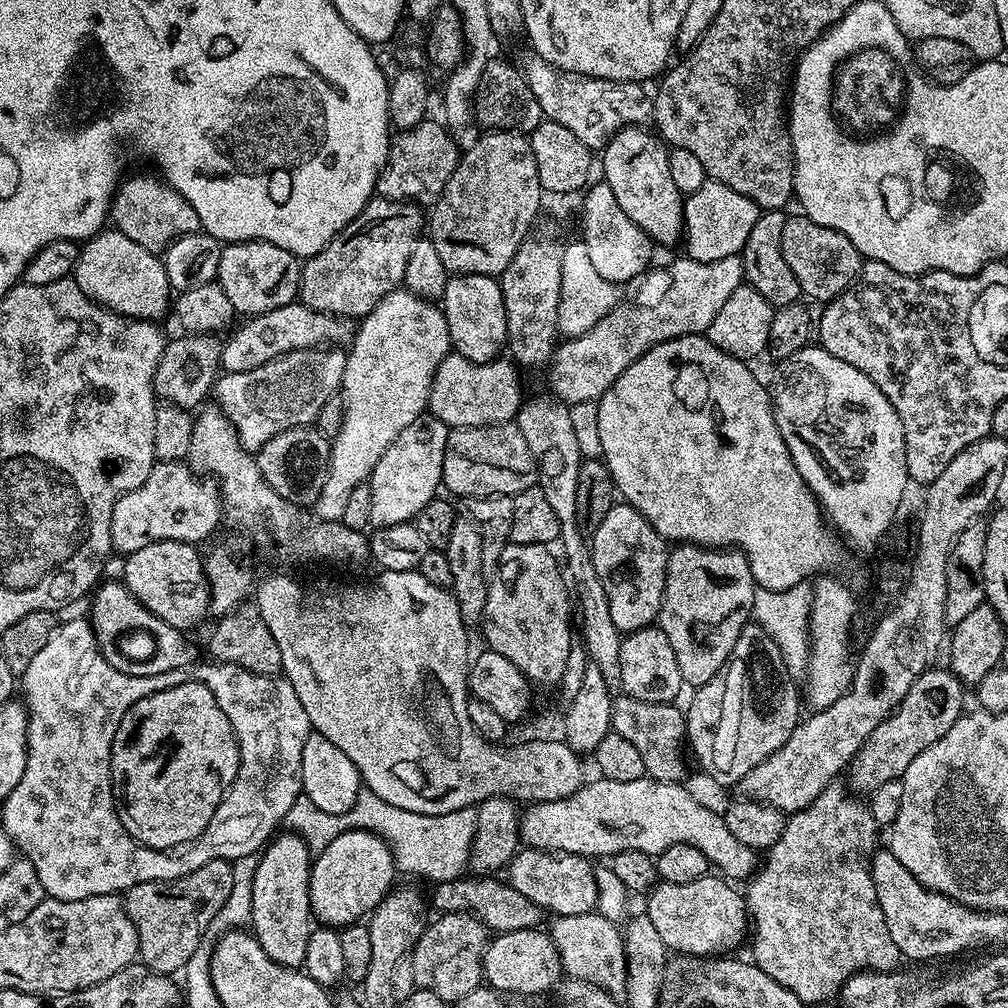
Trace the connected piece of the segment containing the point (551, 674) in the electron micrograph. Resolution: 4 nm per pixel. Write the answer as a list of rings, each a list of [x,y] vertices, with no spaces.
[[[509,542],[502,550],[500,567],[491,573],[488,581],[482,621],[484,640],[488,643],[485,645],[502,654],[502,658],[510,658],[533,685],[559,685],[574,635],[570,584],[557,557],[556,560],[552,557],[552,551],[551,547],[542,544]]]

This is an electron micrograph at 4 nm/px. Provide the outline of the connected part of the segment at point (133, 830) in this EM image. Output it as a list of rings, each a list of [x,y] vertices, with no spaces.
[[[189,678],[166,690],[158,690],[138,702],[134,702],[134,706],[130,706],[130,710],[126,710],[112,743],[112,801],[116,804],[118,818],[124,829],[145,848],[176,850],[181,846],[187,846],[199,838],[202,830],[206,830],[206,826],[210,826],[210,818],[214,818],[214,810],[218,810],[224,793],[234,782],[239,765],[240,751],[236,741],[236,731],[232,729],[230,718],[226,718],[226,714],[222,714],[222,706],[218,706],[218,702],[214,702],[214,694],[210,694],[210,690],[206,690],[206,686],[199,684],[195,678]]]

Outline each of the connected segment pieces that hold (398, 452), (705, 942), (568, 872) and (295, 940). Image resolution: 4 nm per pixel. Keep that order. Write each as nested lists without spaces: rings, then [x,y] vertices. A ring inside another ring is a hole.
[[[425,414],[410,422],[410,426],[386,446],[386,454],[378,458],[378,466],[374,466],[366,481],[370,486],[370,525],[373,529],[415,521],[422,506],[437,499],[439,492],[436,491],[441,491],[444,478],[442,462],[449,431],[448,425],[437,416]]]
[[[716,874],[698,878],[698,882],[657,883],[647,893],[646,911],[650,922],[654,922],[665,949],[685,952],[692,958],[712,958],[717,954],[728,954],[731,948],[745,943],[750,932],[748,906],[743,895],[732,888],[727,879]]]
[[[521,847],[516,857],[508,863],[506,880],[514,890],[518,890],[518,894],[530,898],[530,902],[537,904],[545,913],[558,916],[593,911],[598,898],[593,863],[583,856],[572,856],[569,852],[543,852],[540,848]]]
[[[291,830],[273,835],[259,853],[252,879],[251,931],[274,962],[299,969],[306,958],[306,946],[314,927],[310,902],[310,874],[314,853],[301,836]]]

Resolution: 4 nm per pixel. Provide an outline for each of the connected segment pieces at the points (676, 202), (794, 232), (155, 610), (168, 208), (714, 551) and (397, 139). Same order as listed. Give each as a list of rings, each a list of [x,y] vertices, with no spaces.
[[[629,126],[615,132],[602,149],[603,183],[614,190],[614,198],[618,206],[622,206],[626,218],[642,229],[656,246],[679,245],[684,235],[685,197],[680,195],[670,175],[669,151],[669,145],[655,131],[644,126]]]
[[[803,214],[785,219],[782,226],[782,258],[786,258],[786,266],[794,270],[794,278],[798,278],[801,293],[809,301],[827,302],[838,298],[851,284],[856,283],[860,274],[862,257],[860,251],[846,238],[846,234],[838,234],[838,230],[818,226],[818,222],[809,220]]]
[[[159,540],[150,542],[150,546],[142,546],[142,550],[134,550],[134,554],[124,557],[124,578],[123,585],[150,614],[158,614],[162,622],[181,630],[188,630],[191,624],[196,624],[203,614],[204,608],[210,604],[210,585],[208,576],[204,572],[204,561],[201,549],[194,544],[187,544],[181,540]]]
[[[153,176],[146,177],[133,188],[117,187],[112,198],[110,220],[116,223],[113,224],[115,231],[126,234],[126,238],[138,242],[138,246],[146,246],[146,250],[160,254],[178,237],[201,231],[201,226],[194,206],[190,206],[190,202],[186,202],[186,198],[182,198],[182,194],[178,194],[169,184]]]
[[[680,542],[669,551],[658,626],[670,638],[685,685],[701,688],[710,678],[719,676],[734,650],[734,642],[738,642],[738,634],[750,623],[757,587],[739,550]]]
[[[425,118],[421,124],[405,132],[397,131],[388,145],[388,160],[376,179],[376,192],[385,200],[407,200],[421,206],[431,205],[442,194],[450,174],[462,155],[456,149],[449,129],[443,123]]]

